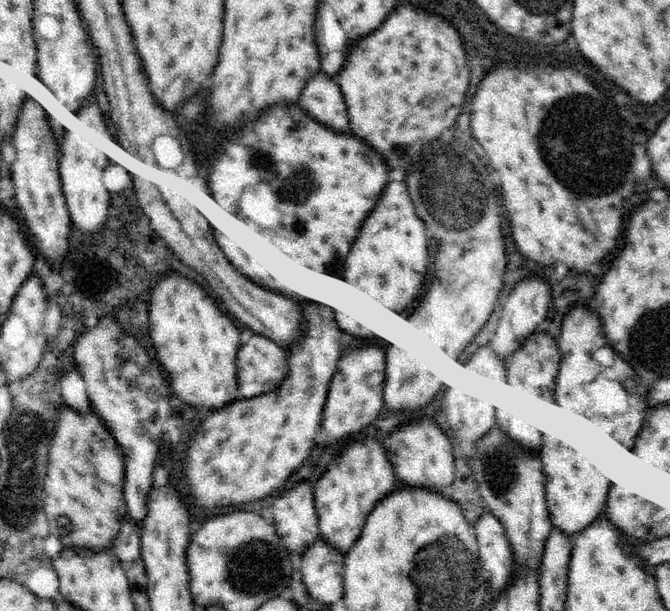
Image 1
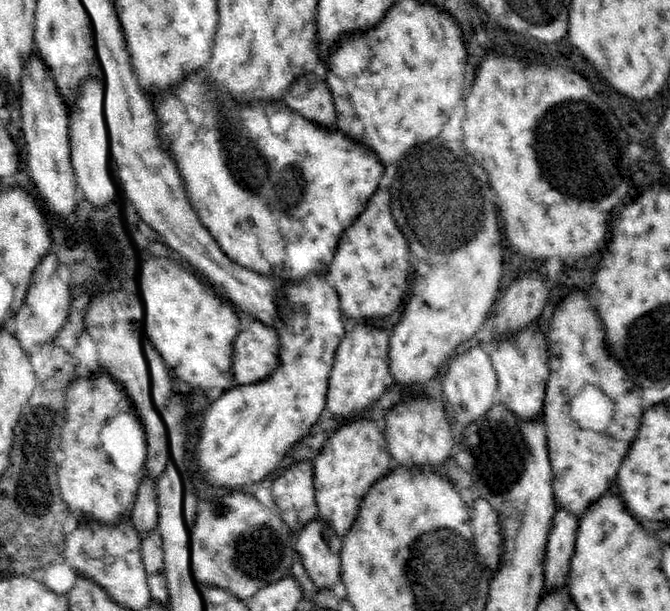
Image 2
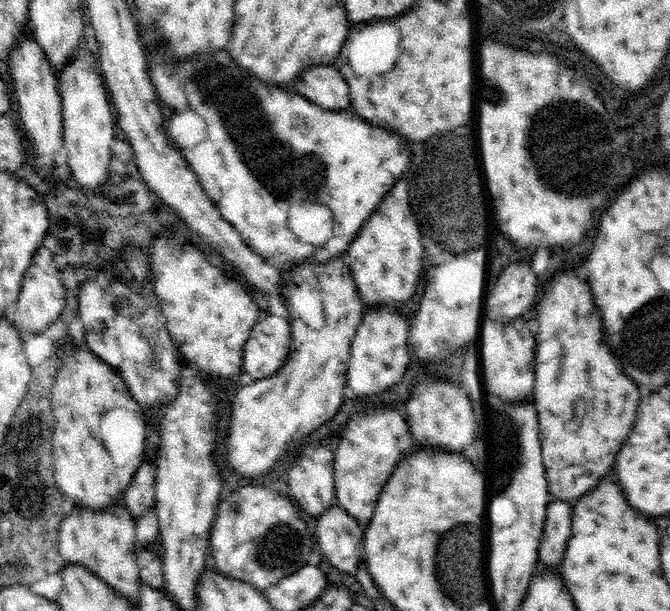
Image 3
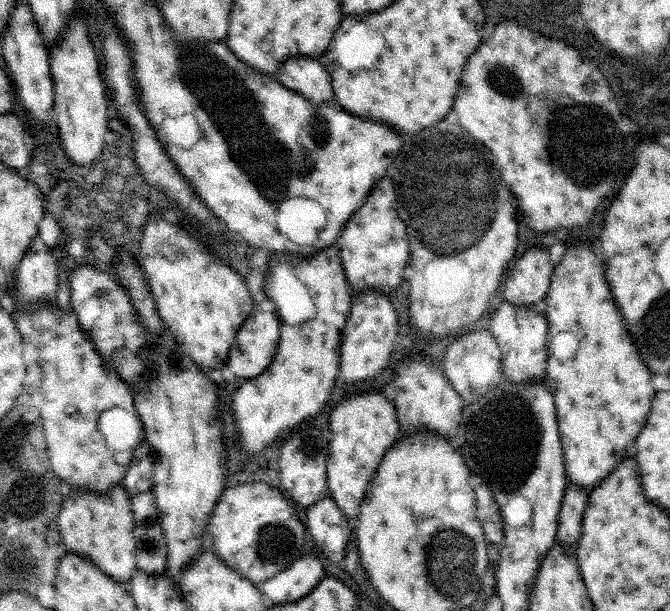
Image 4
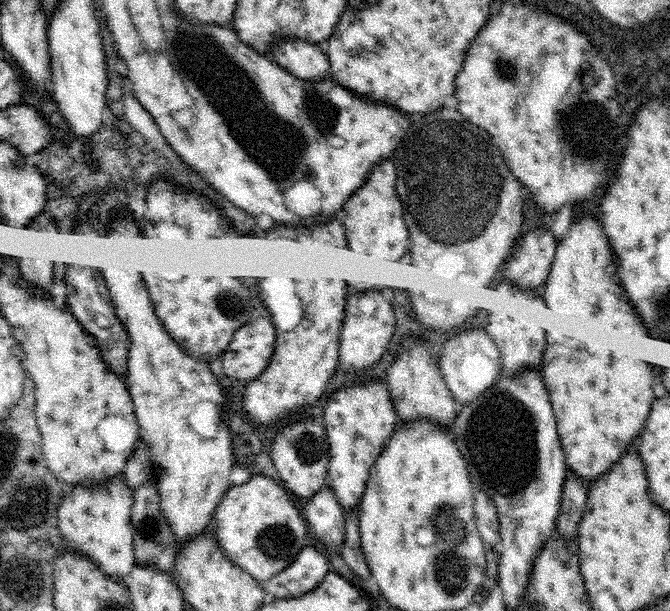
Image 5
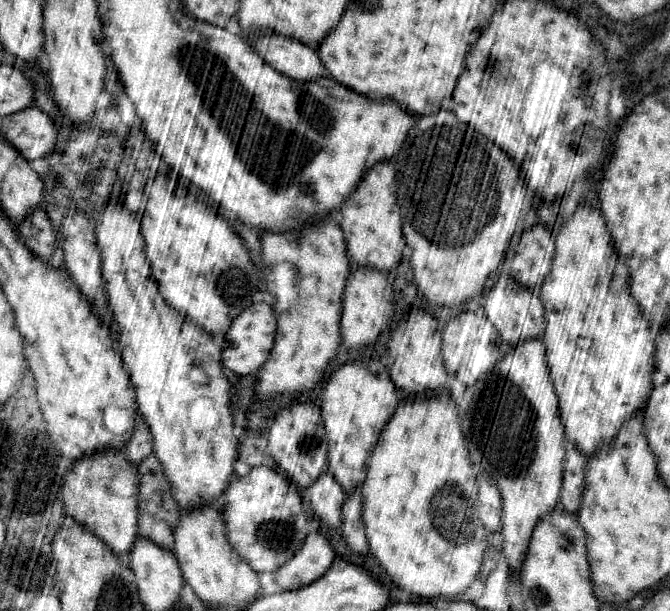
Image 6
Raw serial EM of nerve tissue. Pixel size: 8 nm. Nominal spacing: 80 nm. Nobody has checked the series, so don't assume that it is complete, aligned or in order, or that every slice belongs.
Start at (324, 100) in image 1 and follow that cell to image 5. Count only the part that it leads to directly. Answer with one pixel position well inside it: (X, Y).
(307, 61)

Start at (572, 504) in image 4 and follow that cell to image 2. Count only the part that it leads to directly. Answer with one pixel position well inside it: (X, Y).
(561, 545)

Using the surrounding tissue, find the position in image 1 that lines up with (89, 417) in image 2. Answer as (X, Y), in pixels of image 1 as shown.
(71, 432)

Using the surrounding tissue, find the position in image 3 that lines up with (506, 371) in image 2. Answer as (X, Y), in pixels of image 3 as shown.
(494, 372)

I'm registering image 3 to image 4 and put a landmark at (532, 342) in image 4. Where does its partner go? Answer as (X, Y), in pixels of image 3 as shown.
(517, 344)

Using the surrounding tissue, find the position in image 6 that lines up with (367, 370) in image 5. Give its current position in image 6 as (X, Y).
(368, 363)

